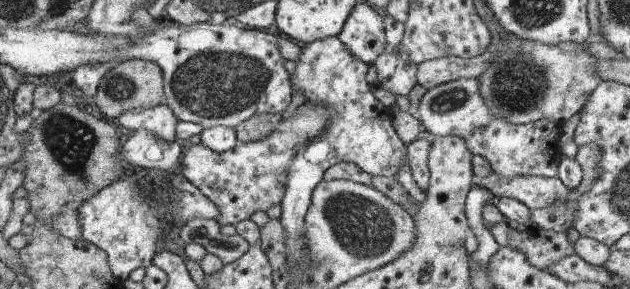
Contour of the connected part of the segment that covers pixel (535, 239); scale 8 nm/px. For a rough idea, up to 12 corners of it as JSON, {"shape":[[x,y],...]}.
{"shape":[[509,219],[490,224],[501,247],[523,252],[547,270],[574,254],[565,234],[555,240]]}

